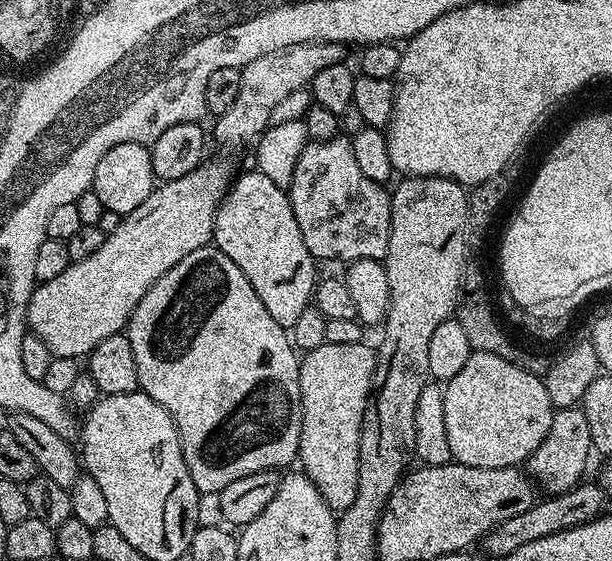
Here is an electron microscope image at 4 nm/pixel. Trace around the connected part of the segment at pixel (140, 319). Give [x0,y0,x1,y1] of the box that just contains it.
[124,244,302,495]

